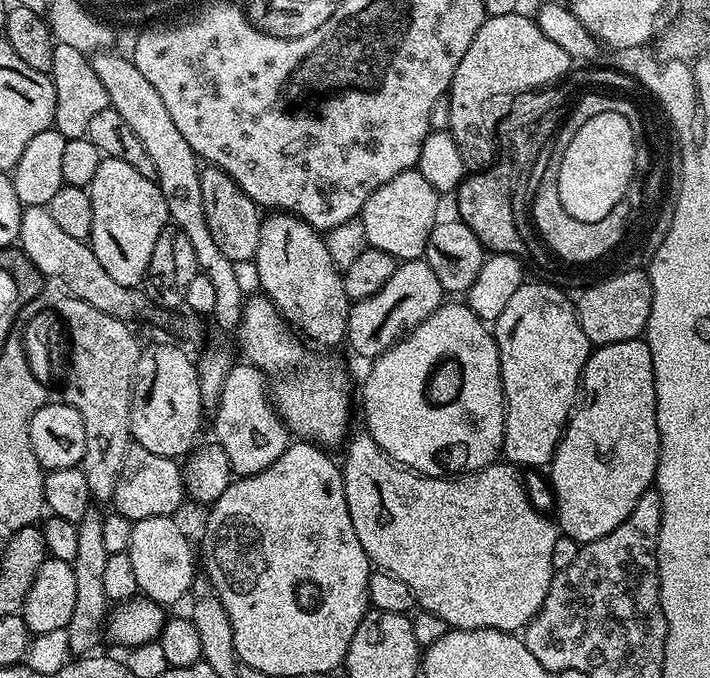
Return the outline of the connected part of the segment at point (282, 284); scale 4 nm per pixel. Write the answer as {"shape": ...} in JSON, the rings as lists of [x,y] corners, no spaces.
{"shape":[[[276,210],[265,215],[260,221],[255,262],[260,292],[305,341],[313,345],[345,343],[350,301],[344,292],[343,275],[330,262],[324,236],[317,229],[290,212]]]}

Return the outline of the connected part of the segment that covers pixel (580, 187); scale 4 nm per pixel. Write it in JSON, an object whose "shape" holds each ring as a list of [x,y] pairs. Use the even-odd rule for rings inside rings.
{"shape":[[[594,114],[590,122],[577,130],[562,154],[556,179],[558,198],[570,218],[578,218],[578,222],[598,222],[598,218],[606,218],[606,214],[618,206],[619,200],[626,196],[635,172],[637,143],[637,133],[630,130],[630,124],[622,114]]]}

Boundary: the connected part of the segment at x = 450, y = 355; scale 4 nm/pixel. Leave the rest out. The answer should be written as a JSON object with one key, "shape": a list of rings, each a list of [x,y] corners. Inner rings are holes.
{"shape":[[[467,303],[441,304],[430,318],[417,326],[413,332],[407,332],[390,350],[371,361],[368,377],[364,380],[364,424],[363,427],[371,434],[374,442],[388,455],[394,463],[402,468],[411,468],[421,476],[443,476],[455,478],[466,472],[479,472],[489,464],[497,463],[504,447],[504,387],[500,381],[500,355],[496,349],[496,337],[490,331],[489,325],[479,320],[468,309]]]}

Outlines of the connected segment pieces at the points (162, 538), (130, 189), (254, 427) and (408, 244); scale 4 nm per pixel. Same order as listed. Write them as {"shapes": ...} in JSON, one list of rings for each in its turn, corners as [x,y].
{"shapes":[[[[155,516],[135,521],[130,534],[128,557],[138,578],[140,592],[147,599],[161,606],[176,604],[187,597],[192,590],[192,582],[198,575],[198,560],[192,557],[194,544],[188,541],[186,533],[180,529],[179,519],[170,516]]],[[[104,156],[88,193],[94,206],[90,247],[102,270],[106,270],[114,282],[122,282],[122,286],[127,288],[143,285],[144,275],[150,266],[150,254],[154,254],[154,242],[158,242],[158,234],[162,234],[169,223],[162,190],[155,180],[138,174],[134,166],[118,162],[118,158]]],[[[233,363],[226,376],[226,382],[222,382],[222,394],[216,403],[214,415],[216,415],[215,443],[220,444],[222,450],[226,450],[226,458],[237,477],[253,476],[266,470],[266,466],[270,466],[274,462],[278,462],[278,458],[282,458],[282,454],[289,446],[290,433],[283,420],[280,419],[280,415],[276,413],[270,399],[270,388],[266,383],[266,377],[259,368],[255,368],[252,364]]],[[[418,170],[394,174],[390,182],[378,186],[378,190],[366,198],[358,217],[366,230],[368,247],[390,254],[397,262],[421,259],[430,230],[438,219],[436,211],[440,208],[440,200],[441,193],[436,192]]]]}

